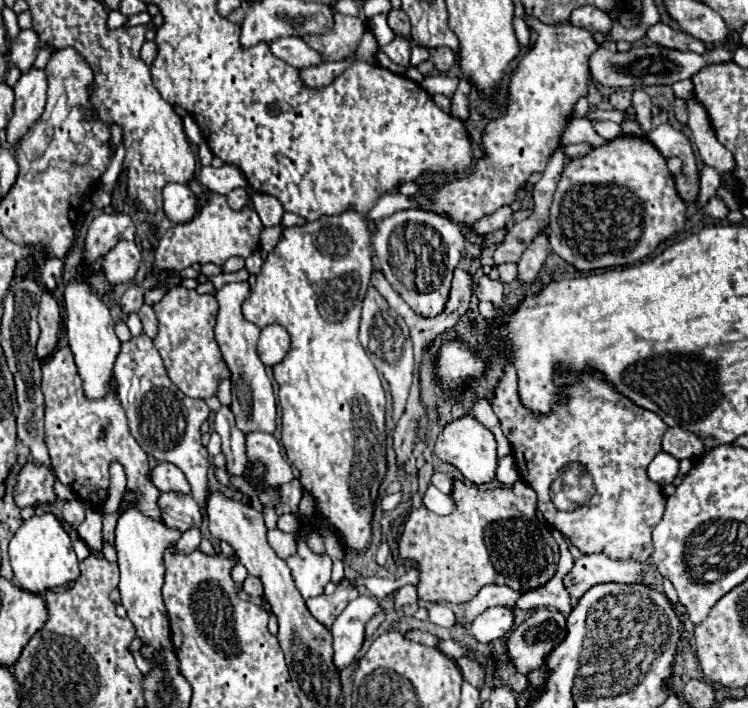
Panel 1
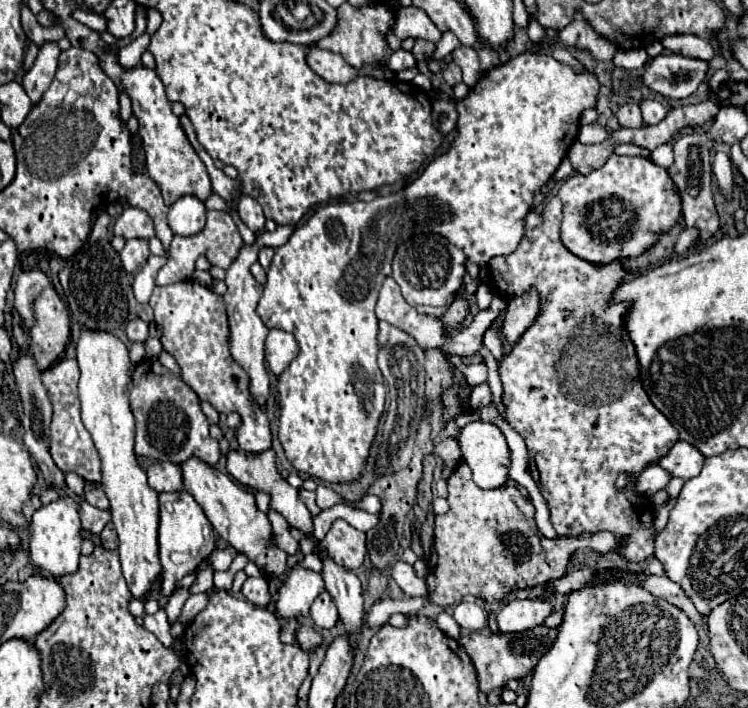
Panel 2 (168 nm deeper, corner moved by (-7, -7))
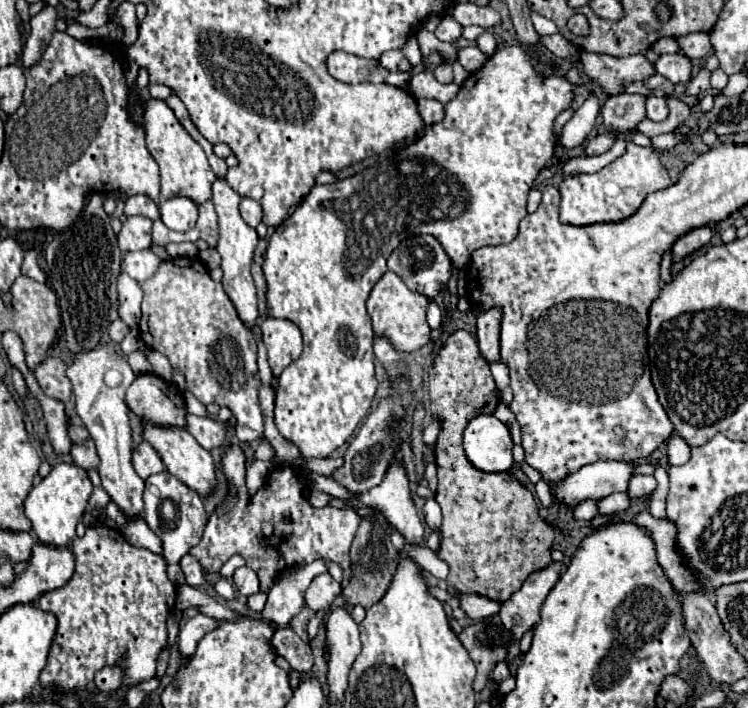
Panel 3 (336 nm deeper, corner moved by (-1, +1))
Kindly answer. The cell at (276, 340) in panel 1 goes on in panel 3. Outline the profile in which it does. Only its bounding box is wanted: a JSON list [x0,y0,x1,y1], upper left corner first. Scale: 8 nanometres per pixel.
[260,318,302,376]

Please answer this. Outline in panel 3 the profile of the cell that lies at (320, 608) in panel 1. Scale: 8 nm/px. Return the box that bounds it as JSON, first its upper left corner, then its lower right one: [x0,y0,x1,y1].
[304,574,342,612]

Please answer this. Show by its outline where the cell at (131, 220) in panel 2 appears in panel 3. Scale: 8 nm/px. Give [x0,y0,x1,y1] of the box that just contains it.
[124,194,160,220]

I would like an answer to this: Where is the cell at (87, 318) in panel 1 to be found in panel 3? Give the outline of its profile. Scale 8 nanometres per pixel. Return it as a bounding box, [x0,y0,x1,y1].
[66,344,144,516]

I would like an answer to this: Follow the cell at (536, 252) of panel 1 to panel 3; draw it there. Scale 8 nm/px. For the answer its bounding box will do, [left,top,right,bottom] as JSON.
[476,308,502,362]

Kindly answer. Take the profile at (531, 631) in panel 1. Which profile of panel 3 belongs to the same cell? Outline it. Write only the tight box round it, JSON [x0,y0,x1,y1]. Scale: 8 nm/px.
[458,622,510,692]

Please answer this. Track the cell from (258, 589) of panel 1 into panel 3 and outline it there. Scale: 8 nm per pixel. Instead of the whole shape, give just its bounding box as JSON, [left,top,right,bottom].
[232,566,258,596]

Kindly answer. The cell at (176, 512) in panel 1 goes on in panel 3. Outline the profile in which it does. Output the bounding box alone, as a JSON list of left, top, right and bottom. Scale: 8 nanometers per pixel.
[144,470,208,586]

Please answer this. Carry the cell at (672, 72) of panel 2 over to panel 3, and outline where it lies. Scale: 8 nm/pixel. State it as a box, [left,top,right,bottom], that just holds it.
[656,54,692,84]

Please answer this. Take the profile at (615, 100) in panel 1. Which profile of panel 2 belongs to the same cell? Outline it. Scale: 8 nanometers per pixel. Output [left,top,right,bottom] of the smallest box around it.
[616,102,642,128]

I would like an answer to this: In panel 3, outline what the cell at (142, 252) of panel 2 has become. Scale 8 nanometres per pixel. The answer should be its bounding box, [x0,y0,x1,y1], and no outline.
[118,216,152,252]

